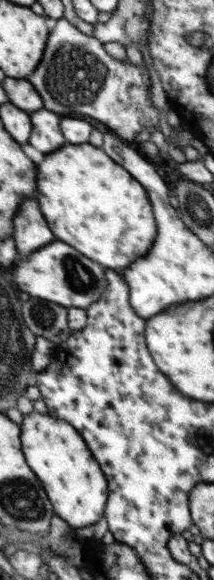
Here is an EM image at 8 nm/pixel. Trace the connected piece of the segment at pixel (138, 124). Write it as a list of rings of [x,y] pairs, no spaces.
[[[64,17],[57,19],[55,27],[50,28],[48,39],[47,49],[39,67],[27,77],[41,95],[45,109],[61,115],[93,117],[101,123],[107,123],[107,129],[115,131],[121,139],[129,139],[127,142],[132,145],[145,127],[158,127],[161,115],[159,109],[151,102],[151,79],[145,64],[135,67],[128,58],[126,61],[117,61],[105,52],[103,44],[97,38],[83,34]]]

